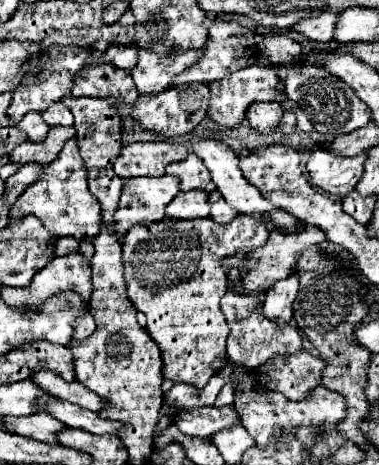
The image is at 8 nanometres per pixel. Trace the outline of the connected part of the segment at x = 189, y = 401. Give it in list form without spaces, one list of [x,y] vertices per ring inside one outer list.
[[[218,374],[210,378],[210,382],[198,390],[194,386],[188,384],[174,384],[174,388],[164,396],[164,402],[176,406],[178,410],[192,410],[192,408],[200,408],[200,406],[212,406],[220,388],[226,384],[224,378],[220,378]]]

